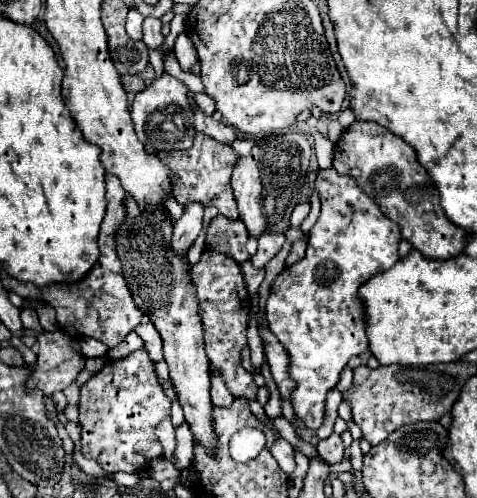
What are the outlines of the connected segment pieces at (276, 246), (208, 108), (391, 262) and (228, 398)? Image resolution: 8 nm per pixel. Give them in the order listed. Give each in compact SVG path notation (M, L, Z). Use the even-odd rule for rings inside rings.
M263 234L257 242L259 242L259 248L257 248L257 254L251 257L251 262L255 268L261 268L271 258L277 256L277 252L281 250L285 242L285 236L283 234Z
M195 94L195 102L207 116L211 116L215 112L215 102L207 94Z
M333 168L321 170L317 174L315 188L321 194L321 216L309 230L307 252L297 264L287 266L275 278L271 294L267 298L269 328L285 346L291 360L289 374L297 380L297 388L291 394L295 414L305 422L307 428L313 430L317 430L323 422L325 396L339 382L339 374L347 366L349 358L369 350L369 338L365 334L365 302L359 298L357 290L375 274L381 274L395 266L395 262L399 260L397 246L401 240L397 224L391 222L379 210L379 206L357 188L353 178L335 174Z
M217 372L211 374L211 400L213 400L213 406L231 406L231 402L235 400Z

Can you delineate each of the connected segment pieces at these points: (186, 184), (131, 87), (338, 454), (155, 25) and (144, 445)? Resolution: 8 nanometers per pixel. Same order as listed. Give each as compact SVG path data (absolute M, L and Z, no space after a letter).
M195 134L195 142L189 150L179 152L161 152L161 160L171 168L173 174L173 194L175 200L181 206L187 206L187 202L199 202L205 208L215 206L219 214L227 218L239 218L239 210L235 206L235 198L231 194L231 170L235 168L237 154L231 150L231 146L225 146L221 142L215 142L207 134Z
M123 76L121 82L123 82L123 86L125 86L125 90L129 94L137 94L137 92L141 92L145 88L145 82L143 82L141 76Z
M331 434L329 438L321 440L317 444L317 452L323 460L327 460L329 464L337 464L343 460L343 454L345 454L345 446L341 442L341 436L339 434Z
M145 18L145 22L143 22L143 42L153 50L163 46L165 36L161 34L161 20Z
M137 350L123 360L113 360L89 378L81 388L79 402L81 454L97 460L107 472L145 472L155 458L163 456L163 446L155 428L171 412L171 402L163 394L155 362L145 350Z

